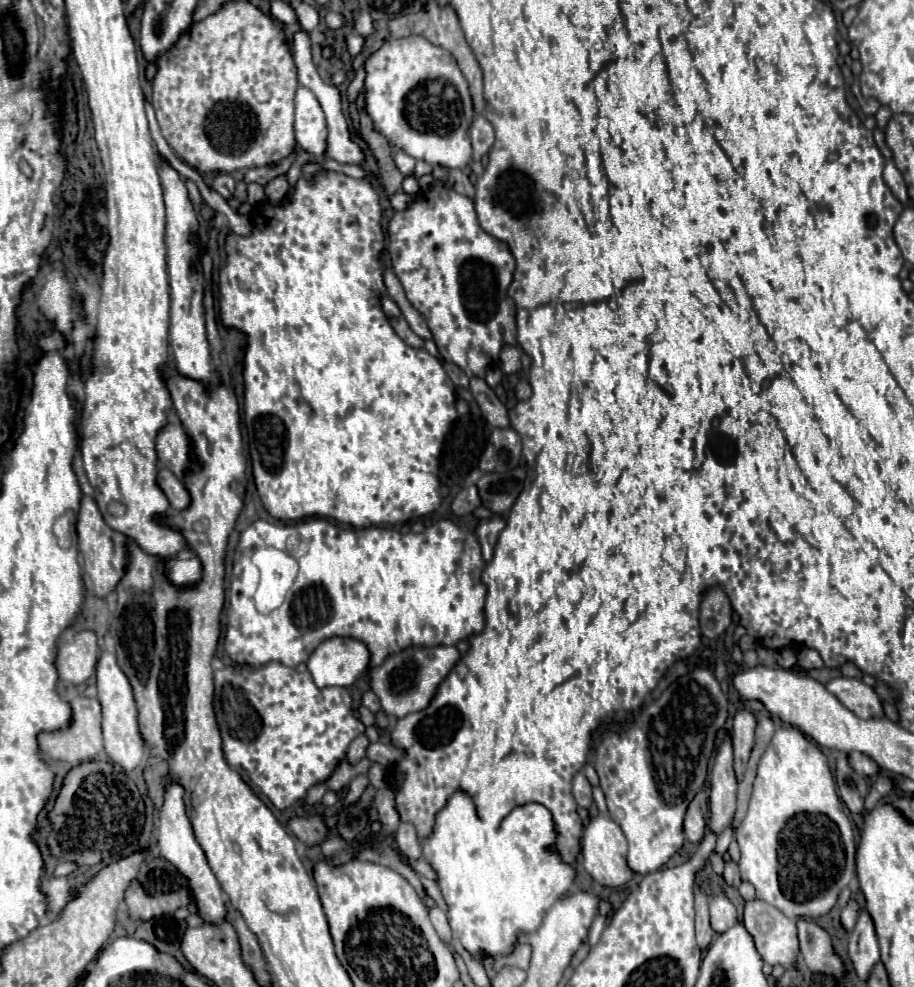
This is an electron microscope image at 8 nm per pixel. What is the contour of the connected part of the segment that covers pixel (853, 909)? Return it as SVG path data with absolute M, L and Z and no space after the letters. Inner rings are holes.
M850 899L848 901L848 905L842 909L842 913L840 913L840 921L842 921L842 927L850 933L852 931L852 927L856 925L856 915L858 915L858 911L860 911L860 907L856 907L856 901L854 899Z

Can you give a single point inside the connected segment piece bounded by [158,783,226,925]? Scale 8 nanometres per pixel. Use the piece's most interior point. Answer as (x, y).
(176, 840)

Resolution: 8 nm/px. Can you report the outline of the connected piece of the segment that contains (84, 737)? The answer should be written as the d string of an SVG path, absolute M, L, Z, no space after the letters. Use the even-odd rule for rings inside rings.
M76 697L76 699L70 701L70 709L72 709L72 723L64 729L58 729L58 731L52 731L52 733L46 733L46 731L38 733L38 749L48 759L78 765L82 761L90 761L98 751L102 751L100 703L98 703L98 699Z

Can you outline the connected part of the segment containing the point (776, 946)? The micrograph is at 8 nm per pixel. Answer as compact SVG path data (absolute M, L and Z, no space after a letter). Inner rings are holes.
M746 901L744 905L744 915L742 915L746 931L754 939L754 947L760 953L764 963L770 965L782 965L784 969L798 965L800 961L800 947L798 947L798 933L796 933L796 923L788 919L784 913L780 913L776 907L764 903L764 901Z

